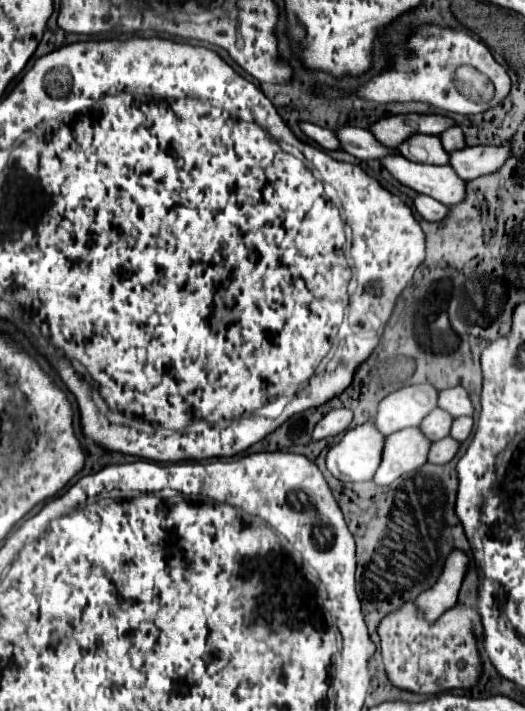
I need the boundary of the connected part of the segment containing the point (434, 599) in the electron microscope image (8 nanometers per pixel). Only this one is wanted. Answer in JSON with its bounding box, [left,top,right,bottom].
[415,549,469,621]

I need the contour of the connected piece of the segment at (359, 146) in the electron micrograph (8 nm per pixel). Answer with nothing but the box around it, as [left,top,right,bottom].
[337,127,399,159]

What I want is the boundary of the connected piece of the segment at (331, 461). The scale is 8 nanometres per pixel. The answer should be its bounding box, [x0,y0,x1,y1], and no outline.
[327,421,385,481]

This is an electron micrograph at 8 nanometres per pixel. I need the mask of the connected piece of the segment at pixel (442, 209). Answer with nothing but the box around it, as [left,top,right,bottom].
[415,195,449,223]

